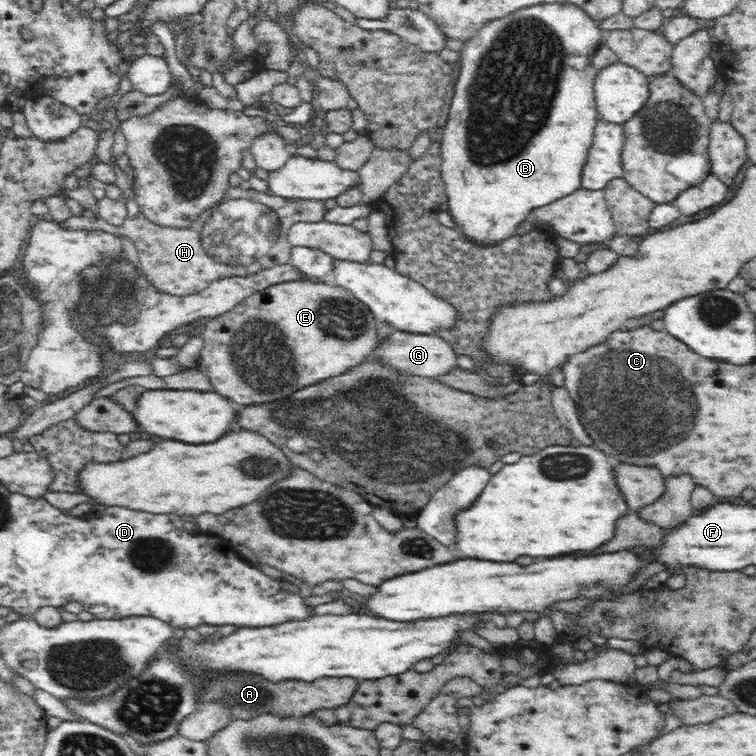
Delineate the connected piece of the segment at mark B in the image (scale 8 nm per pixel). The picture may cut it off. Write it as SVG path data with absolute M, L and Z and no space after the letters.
M556 3L552 6L534 6L532 10L520 9L516 13L509 13L508 17L488 22L464 43L460 52L460 74L454 86L454 96L441 142L441 173L448 195L448 212L461 228L462 234L472 241L491 245L500 239L511 237L534 209L564 198L581 187L582 169L592 146L595 124L600 119L593 93L593 78L597 69L593 66L592 58L604 37L605 33L598 28L597 23L577 6Z

